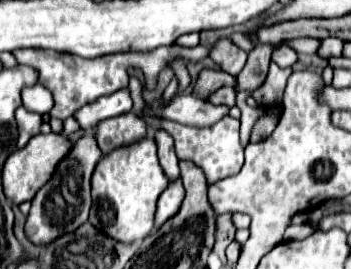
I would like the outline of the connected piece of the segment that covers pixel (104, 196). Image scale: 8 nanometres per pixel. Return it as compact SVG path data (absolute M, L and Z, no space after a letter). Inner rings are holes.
M145 138L141 146L129 146L129 150L107 154L93 172L93 214L89 216L89 222L117 242L139 242L155 228L157 198L167 184L169 180L157 160L157 146L153 138Z

